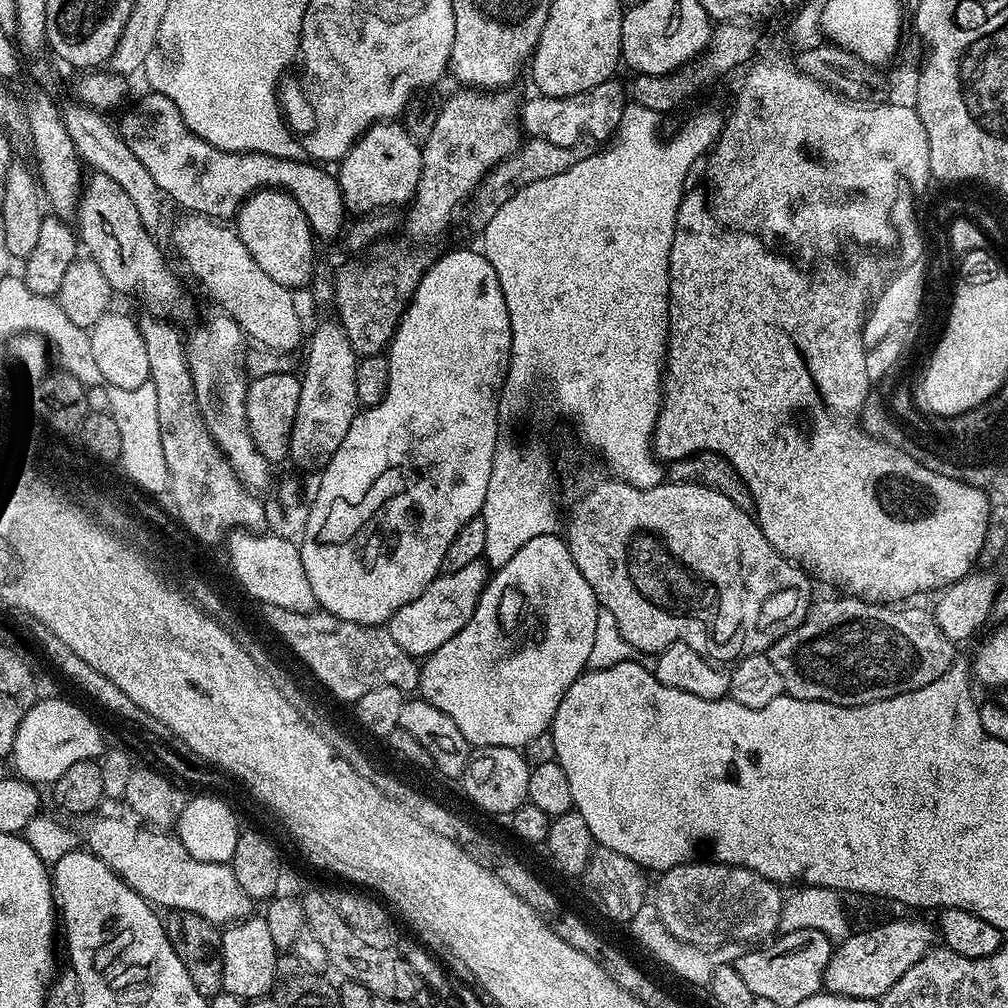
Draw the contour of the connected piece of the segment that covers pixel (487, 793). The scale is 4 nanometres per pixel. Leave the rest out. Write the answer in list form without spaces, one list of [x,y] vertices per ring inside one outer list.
[[[553,534],[530,538],[506,566],[495,569],[480,595],[480,616],[476,616],[476,620],[470,618],[472,628],[468,628],[468,632],[458,630],[458,634],[447,641],[448,648],[488,648],[488,644],[492,644],[492,648],[496,648],[496,644],[508,648],[508,644],[524,640],[524,624],[532,624],[532,644],[524,648],[528,664],[488,664],[488,660],[480,660],[480,664],[429,664],[425,659],[420,669],[418,692],[421,699],[450,715],[471,747],[484,748],[469,759],[464,770],[462,783],[469,798],[482,811],[497,812],[504,817],[521,808],[528,798],[530,765],[520,749],[531,739],[538,738],[538,734],[551,729],[558,702],[562,702],[566,690],[570,690],[573,682],[588,668],[590,650],[594,646],[594,625],[601,610],[594,590],[590,590],[590,582],[582,578],[582,570],[574,566],[567,543],[558,537]]]

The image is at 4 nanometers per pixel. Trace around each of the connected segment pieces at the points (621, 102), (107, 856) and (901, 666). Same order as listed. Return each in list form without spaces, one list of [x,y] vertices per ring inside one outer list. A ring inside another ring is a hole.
[[[613,78],[582,94],[574,94],[562,99],[533,95],[534,98],[521,105],[521,129],[529,137],[546,139],[557,146],[564,147],[579,144],[583,138],[607,141],[615,135],[624,107],[628,103],[625,85],[623,88],[618,81],[619,79]]]
[[[104,816],[101,820],[94,821],[88,828],[86,848],[102,862],[106,862],[110,870],[117,872],[143,900],[160,910],[198,914],[217,926],[234,924],[237,920],[247,920],[253,915],[254,901],[250,894],[246,894],[246,890],[242,890],[242,886],[238,886],[238,878],[234,878],[231,863],[219,864],[194,858],[180,841],[179,835],[165,834],[163,831],[128,820],[123,820],[120,816]]]
[[[847,594],[837,597],[837,600],[817,599],[808,609],[803,622],[774,641],[768,649],[766,654],[770,662],[774,662],[774,670],[778,670],[787,695],[849,708],[930,686],[935,684],[939,676],[948,672],[954,659],[954,644],[946,638],[946,634],[942,634],[931,611],[908,608],[912,606],[870,604],[867,600]]]

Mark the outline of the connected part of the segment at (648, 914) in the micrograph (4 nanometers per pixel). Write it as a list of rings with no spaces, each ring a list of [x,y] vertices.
[[[646,902],[641,906],[640,910],[629,920],[628,929],[630,929],[633,938],[674,975],[692,986],[702,986],[702,988],[709,985],[718,968],[724,965],[735,965],[738,958],[742,958],[752,949],[751,943],[744,940],[726,942],[722,946],[712,948],[702,948],[694,946],[692,943],[682,942],[670,934],[670,930],[662,922],[654,902]]]

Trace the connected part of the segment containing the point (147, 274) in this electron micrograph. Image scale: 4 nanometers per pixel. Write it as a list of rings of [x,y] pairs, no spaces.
[[[92,172],[89,177],[89,180],[87,177],[83,181],[74,213],[78,240],[83,251],[84,248],[88,251],[85,252],[87,259],[102,270],[113,293],[125,292],[128,296],[137,296],[148,307],[147,311],[157,318],[169,322],[190,319],[192,300],[184,293],[179,278],[172,273],[163,250],[156,245],[152,237],[155,235],[145,228],[130,194],[126,194],[126,190],[122,190],[122,186],[106,174]]]

